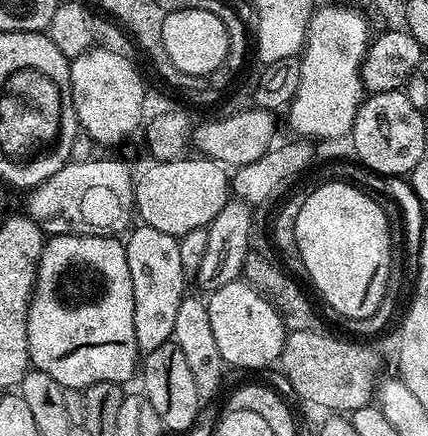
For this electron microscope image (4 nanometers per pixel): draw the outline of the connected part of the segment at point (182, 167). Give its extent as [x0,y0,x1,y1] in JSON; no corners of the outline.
[133,159,232,237]

